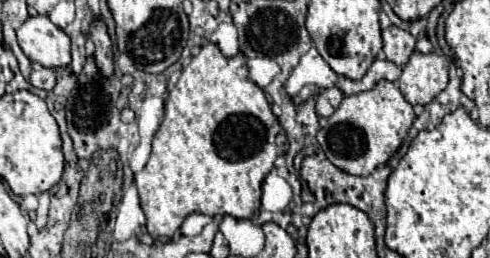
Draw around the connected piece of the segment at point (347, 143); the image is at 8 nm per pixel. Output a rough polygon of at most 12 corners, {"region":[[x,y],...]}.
{"region":[[397,84],[345,96],[317,142],[369,176],[397,152],[413,106]]}

